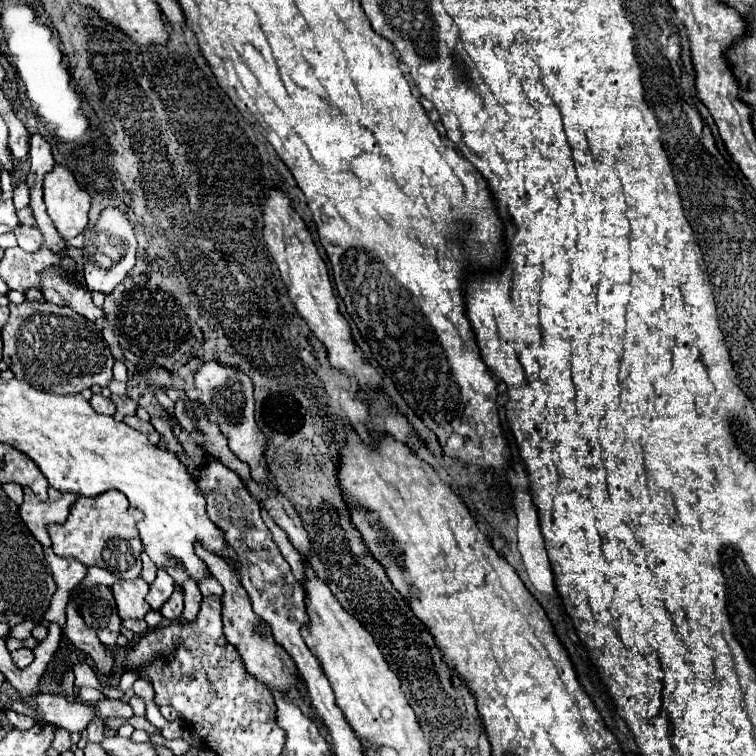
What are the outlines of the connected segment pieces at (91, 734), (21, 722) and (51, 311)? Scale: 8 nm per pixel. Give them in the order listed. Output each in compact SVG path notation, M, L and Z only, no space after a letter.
M95 718L87 728L87 740L97 744L97 742L101 742L101 736L103 736L103 722Z
M7 710L5 714L7 714L7 720L9 720L9 722L13 722L15 730L29 730L29 728L33 728L33 726L35 726L35 720L33 720L31 716L19 714L19 712L15 712L15 710Z
M29 302L23 304L9 304L11 316L9 322L3 326L3 362L9 366L9 370L15 374L17 380L25 380L35 390L51 392L51 394L77 394L85 388L91 388L93 384L105 388L113 380L113 356L109 352L109 346L105 344L101 336L101 328L97 322L85 320L81 314L73 312L67 306L55 306L47 302Z

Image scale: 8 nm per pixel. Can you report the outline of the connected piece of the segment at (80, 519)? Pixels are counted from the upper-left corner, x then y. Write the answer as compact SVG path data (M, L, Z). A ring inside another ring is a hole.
M109 490L95 498L79 498L63 524L49 524L49 536L53 542L53 552L57 556L71 556L85 566L101 566L115 572L117 578L133 580L141 576L141 540L137 532L137 522L141 512L129 504L129 500L117 492Z

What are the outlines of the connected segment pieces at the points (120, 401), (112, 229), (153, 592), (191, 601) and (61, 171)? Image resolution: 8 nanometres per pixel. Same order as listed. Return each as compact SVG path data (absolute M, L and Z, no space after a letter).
M113 394L111 396L113 404L117 406L117 412L115 412L115 420L123 420L125 416L133 416L137 412L137 402L133 402L129 396L117 396Z
M113 206L105 208L101 212L101 218L99 222L91 228L91 230L85 230L85 244L83 244L83 278L85 278L85 284L91 292L101 292L101 294L109 294L113 292L113 288L129 274L129 270L135 266L135 248L137 248L137 240L135 240L135 234L133 234L133 226L129 224L129 220Z
M159 570L155 582L153 582L151 588L149 588L147 602L151 604L153 610L159 610L161 604L165 604L165 600L169 600L169 596L173 594L173 590L175 590L175 582L173 582L173 578L171 578L165 570Z
M185 580L183 584L183 598L185 598L185 610L179 618L179 622L193 622L197 618L197 612L199 612L199 606L201 606L201 592L199 592L199 586L193 584L191 580Z
M55 166L45 176L43 194L47 214L51 216L63 240L75 238L85 230L91 198L83 188L77 186L73 174L67 168Z

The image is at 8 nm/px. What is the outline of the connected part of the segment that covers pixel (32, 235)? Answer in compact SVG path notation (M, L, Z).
M18 226L13 233L18 246L27 252L35 252L42 247L43 236L35 227Z

